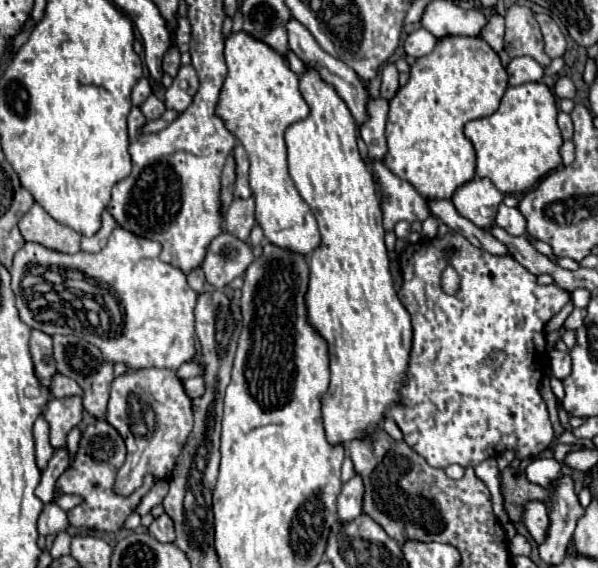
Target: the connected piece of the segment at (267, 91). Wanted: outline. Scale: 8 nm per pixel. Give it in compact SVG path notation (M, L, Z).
M243 30L227 38L225 60L229 74L221 90L217 114L249 154L249 184L257 204L257 224L263 228L267 242L309 256L321 244L321 234L313 210L303 202L287 172L283 140L287 126L309 116L309 106L299 90L299 76L285 64L281 54Z

